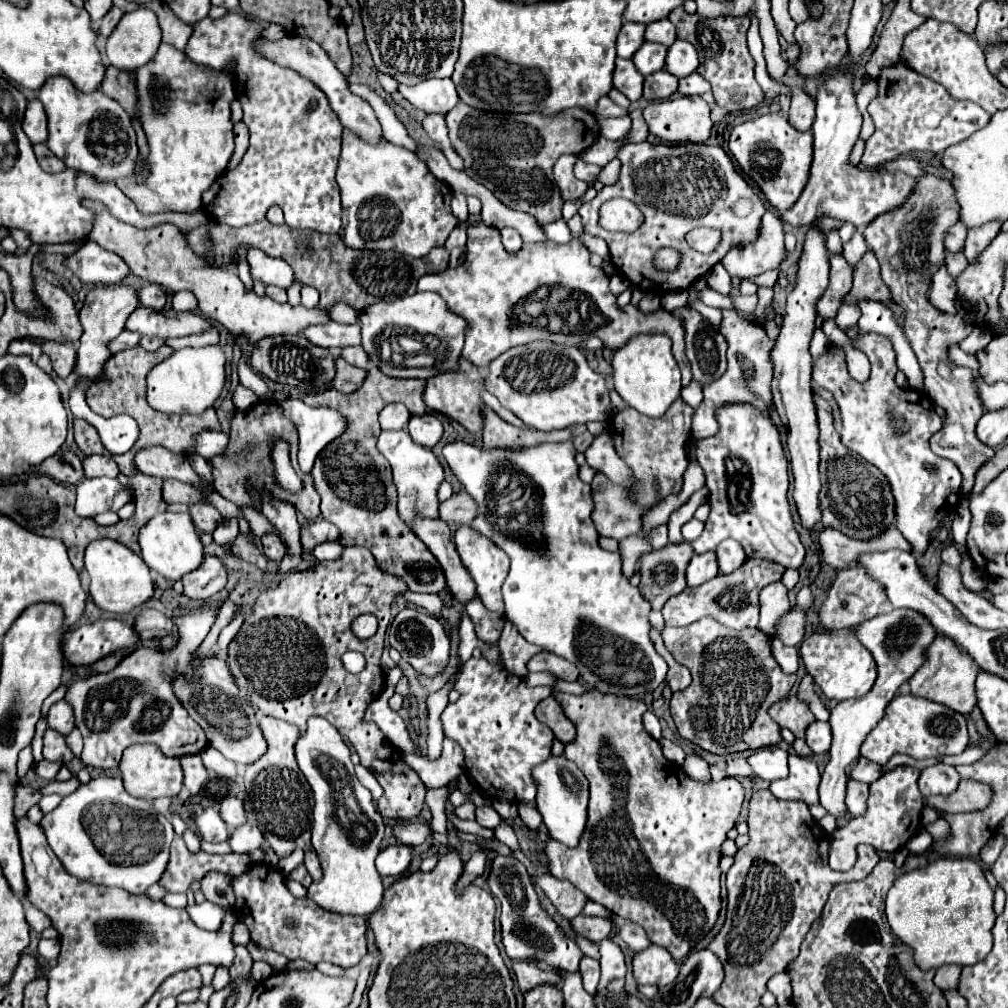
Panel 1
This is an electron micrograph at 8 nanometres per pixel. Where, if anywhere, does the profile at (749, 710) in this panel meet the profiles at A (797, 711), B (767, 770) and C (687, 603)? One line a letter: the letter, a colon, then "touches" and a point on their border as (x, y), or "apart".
A: touches (771, 706)
B: touches (765, 746)
C: touches (711, 619)

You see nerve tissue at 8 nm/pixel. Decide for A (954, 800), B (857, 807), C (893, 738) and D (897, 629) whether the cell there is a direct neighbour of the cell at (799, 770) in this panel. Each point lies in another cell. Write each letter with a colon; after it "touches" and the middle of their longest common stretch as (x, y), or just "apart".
A: apart
B: apart
C: apart
D: touches (818, 786)

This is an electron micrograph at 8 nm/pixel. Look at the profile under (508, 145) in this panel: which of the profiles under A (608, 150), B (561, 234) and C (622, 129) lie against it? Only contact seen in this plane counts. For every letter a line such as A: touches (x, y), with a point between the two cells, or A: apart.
A: touches (589, 146)
B: touches (550, 222)
C: touches (597, 126)

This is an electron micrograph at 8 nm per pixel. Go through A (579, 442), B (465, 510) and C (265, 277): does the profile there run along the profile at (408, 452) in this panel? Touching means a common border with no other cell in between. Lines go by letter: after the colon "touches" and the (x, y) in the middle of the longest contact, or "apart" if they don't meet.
A: apart
B: touches (437, 510)
C: apart

